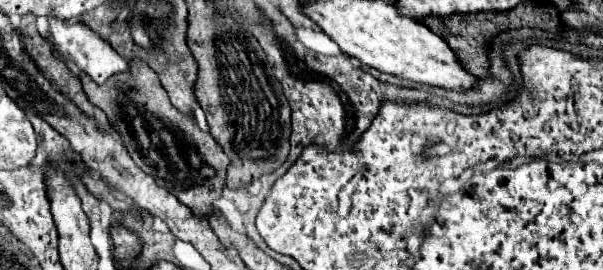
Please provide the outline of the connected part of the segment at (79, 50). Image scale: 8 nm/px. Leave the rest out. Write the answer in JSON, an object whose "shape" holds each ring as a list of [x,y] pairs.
{"shape":[[[49,18],[49,30],[51,36],[55,40],[55,48],[71,62],[75,62],[75,66],[83,72],[87,72],[97,84],[103,84],[113,72],[125,72],[129,68],[129,62],[125,58],[121,58],[107,40],[99,38],[95,32],[91,32],[85,24],[73,24],[73,26],[65,26],[63,20],[59,18]]]}

